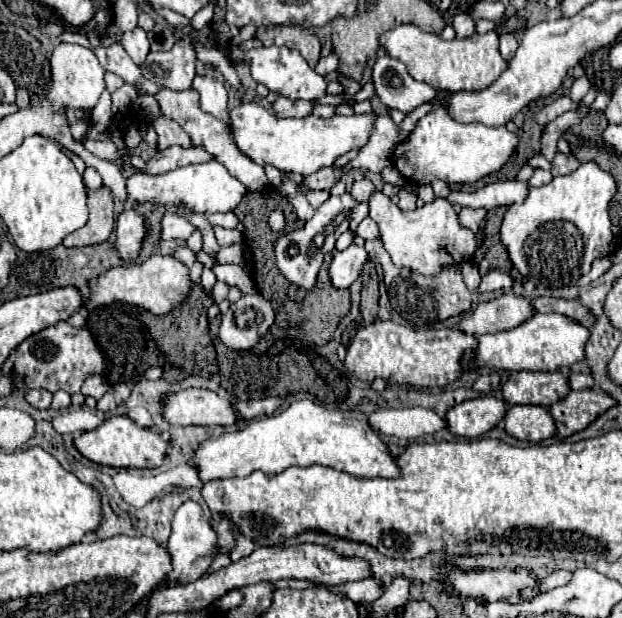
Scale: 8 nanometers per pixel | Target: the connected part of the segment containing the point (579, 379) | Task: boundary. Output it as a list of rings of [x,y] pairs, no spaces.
[[[571,372],[569,380],[571,380],[571,390],[593,388],[593,384],[595,384],[595,380],[593,380],[591,374],[581,374],[581,372]]]

